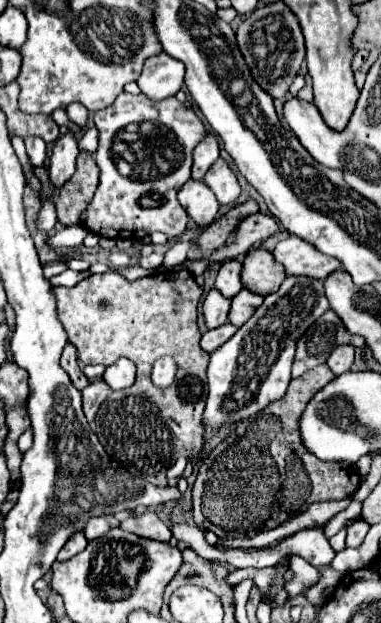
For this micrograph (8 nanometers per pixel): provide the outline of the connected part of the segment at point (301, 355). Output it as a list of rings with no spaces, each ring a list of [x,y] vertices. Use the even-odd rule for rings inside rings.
[[[327,310],[297,342],[297,354],[293,362],[293,378],[303,376],[307,370],[313,370],[319,364],[325,364],[329,352],[335,344],[353,344],[355,348],[363,348],[365,342],[359,336],[353,336],[339,316],[333,310]]]

